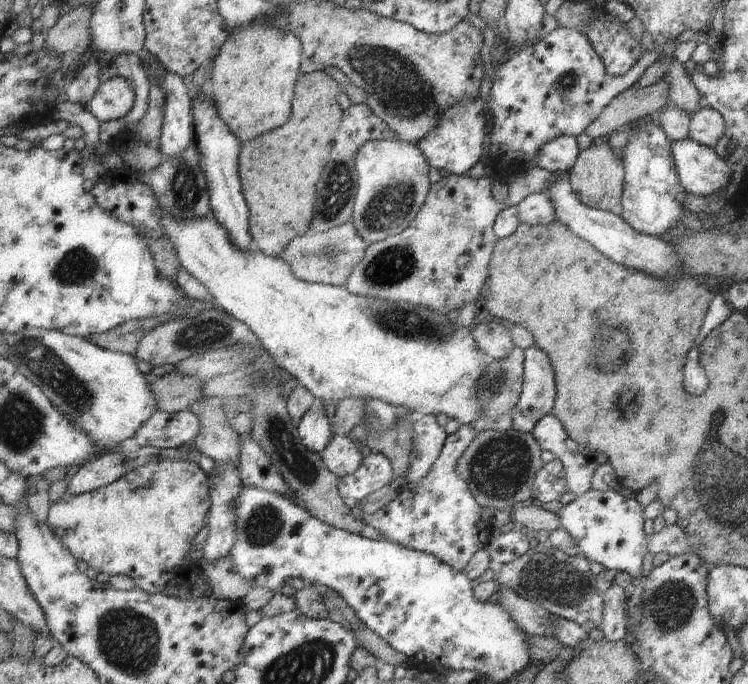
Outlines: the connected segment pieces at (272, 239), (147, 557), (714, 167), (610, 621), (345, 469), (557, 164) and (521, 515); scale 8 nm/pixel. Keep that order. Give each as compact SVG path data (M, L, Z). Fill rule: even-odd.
M324 71L300 73L295 89L295 116L287 126L259 136L251 142L243 144L241 152L240 176L243 176L243 190L247 204L250 206L250 230L254 236L254 247L269 257L278 257L287 250L287 246L295 238L311 232L313 210L315 210L315 186L323 174L323 168L329 164L331 148L337 129L342 126L344 110L339 107L337 96L343 88Z
M190 460L154 461L145 463L137 469L129 471L125 476L123 476L123 478L116 480L114 483L91 490L91 492L71 494L71 492L67 489L58 500L55 500L55 502L50 504L48 524L54 529L55 534L59 536L59 540L61 540L63 544L70 549L71 554L73 554L79 562L85 562L97 573L106 572L110 577L117 575L129 576L135 581L135 586L137 588L143 589L145 592L151 594L166 594L167 596L181 598L181 600L197 600L197 598L201 598L202 596L215 596L213 590L211 590L211 584L209 584L209 586L205 584L205 588L199 588L199 592L175 592L175 588L179 586L179 582L177 582L177 578L175 578L175 570L177 570L177 568L187 566L187 556L189 556L189 550L191 550L192 553L194 552L193 549L191 549L191 544L193 544L193 540L197 538L199 530L206 525L203 523L203 520L205 520L208 516L207 514L210 513L211 505L210 475L203 472L199 464Z
M694 140L670 141L669 154L679 184L691 196L711 196L723 191L732 170L712 148Z
M613 583L603 593L603 622L599 630L607 641L617 642L625 636L626 598L624 590Z
M334 435L331 444L320 454L327 466L338 478L355 474L363 466L363 454L353 435Z
M560 136L557 140L547 143L539 152L537 166L551 172L567 173L573 170L580 154L576 137Z
M518 506L510 512L510 521L517 527L525 526L531 530L554 530L563 529L561 518L554 512L547 511L538 506Z

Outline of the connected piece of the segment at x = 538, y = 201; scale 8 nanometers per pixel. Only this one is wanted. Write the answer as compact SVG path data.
M535 193L524 198L517 207L522 223L531 226L551 224L557 220L553 198L546 193Z

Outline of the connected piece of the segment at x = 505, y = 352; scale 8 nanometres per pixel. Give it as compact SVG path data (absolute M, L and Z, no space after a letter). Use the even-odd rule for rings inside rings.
M485 322L474 326L473 333L475 342L490 360L505 360L515 348L511 332L503 323Z

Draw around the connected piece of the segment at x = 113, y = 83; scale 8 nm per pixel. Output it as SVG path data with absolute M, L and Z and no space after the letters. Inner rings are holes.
M114 78L101 84L86 108L99 122L111 122L129 115L136 100L134 85L125 78Z

